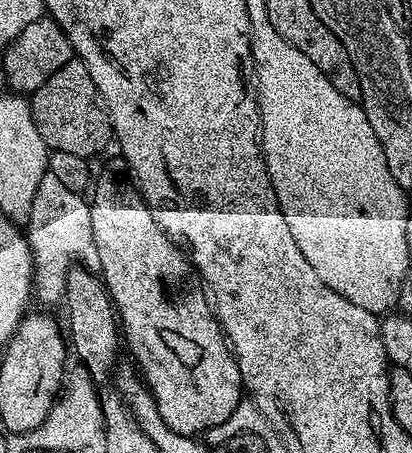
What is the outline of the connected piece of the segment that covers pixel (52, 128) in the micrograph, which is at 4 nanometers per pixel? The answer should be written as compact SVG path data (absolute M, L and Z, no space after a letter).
M80 59L68 61L63 68L55 71L43 87L31 94L31 104L35 127L50 150L91 159L111 141L109 115L98 98L97 88L84 61Z

